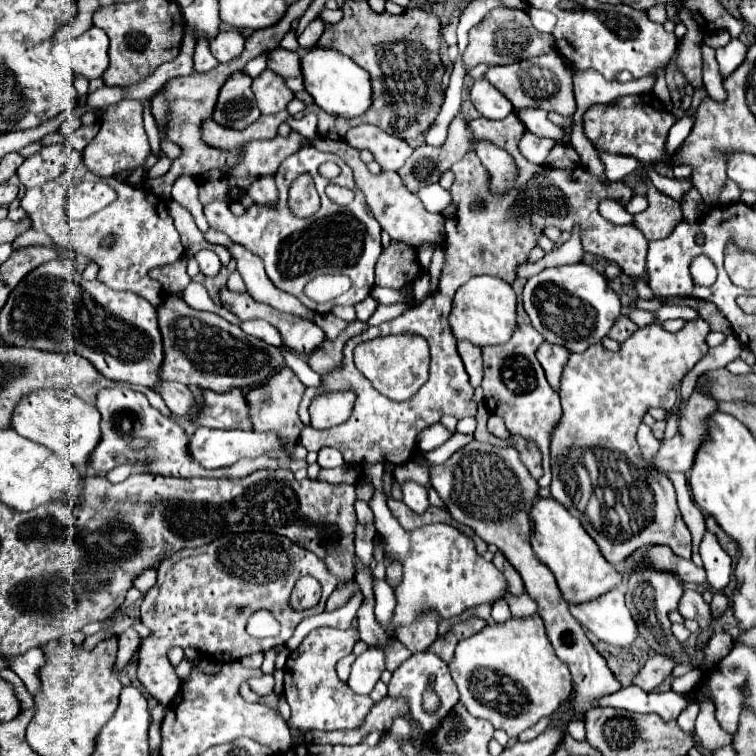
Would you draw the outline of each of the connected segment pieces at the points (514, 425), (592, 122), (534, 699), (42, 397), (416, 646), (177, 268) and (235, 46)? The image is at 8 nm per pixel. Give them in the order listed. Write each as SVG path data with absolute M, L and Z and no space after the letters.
M521 323L517 325L513 337L507 343L483 347L481 351L483 351L485 375L483 375L481 387L485 391L485 405L489 413L503 417L511 433L529 437L539 445L543 453L543 477L539 477L537 483L541 487L549 487L551 483L549 439L557 425L557 419L561 417L561 405L559 405L559 395L553 393L553 389L545 381L545 373L539 361L535 359L535 351L543 341L545 339L541 337L541 333L537 333L537 329L533 329L533 325Z
M653 93L627 95L619 97L611 105L591 105L583 115L583 133L597 151L635 157L641 163L659 163L663 157L663 143L674 118Z
M539 615L519 619L511 617L505 623L487 623L479 633L457 643L455 655L447 663L447 667L461 693L461 703L467 707L467 711L473 717L491 721L495 729L503 729L513 739L517 739L519 733L523 733L525 729L533 727L541 717L551 715L573 689L569 667L553 653Z
M39 389L19 399L19 403L13 409L11 427L21 437L27 437L29 441L47 447L57 457L65 459L65 463L87 465L89 453L93 451L93 445L97 445L101 435L99 419L101 417L95 405L89 405L83 399L61 389Z
M429 613L425 619L419 619L417 623L409 627L401 627L397 631L397 639L411 651L411 653L421 653L427 651L429 645L437 639L437 617L435 613Z
M183 257L183 259L177 259L175 263L163 265L159 269L151 269L149 277L157 279L161 285L189 285L191 277L187 275L185 267L187 267L187 259Z
M219 31L211 41L209 49L219 63L227 63L241 55L245 37L239 31Z

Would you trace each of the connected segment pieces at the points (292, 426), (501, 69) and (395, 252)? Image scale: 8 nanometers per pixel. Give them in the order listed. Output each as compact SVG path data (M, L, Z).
M281 367L265 385L249 389L245 393L245 401L249 407L249 421L255 431L275 431L285 447L295 445L303 431L303 421L297 415L305 385L297 379L297 375L289 367Z
M557 51L511 65L491 65L485 73L485 79L495 85L513 103L515 109L545 109L559 115L575 113L571 69L565 65L565 61L561 61L561 55Z
M391 241L389 247L383 247L383 253L375 265L375 285L389 289L405 289L423 273L423 267L417 259L417 249L403 243Z

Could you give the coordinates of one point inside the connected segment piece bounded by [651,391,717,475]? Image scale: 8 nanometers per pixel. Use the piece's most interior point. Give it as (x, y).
(676, 454)

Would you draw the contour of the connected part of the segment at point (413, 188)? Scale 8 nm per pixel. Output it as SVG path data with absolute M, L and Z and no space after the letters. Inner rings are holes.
M455 117L449 125L449 137L443 147L421 145L413 151L413 155L399 169L401 179L407 189L417 195L421 187L433 185L441 179L441 175L451 169L455 161L459 161L469 149L469 131L467 121L463 117Z

